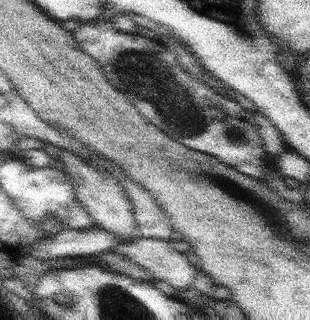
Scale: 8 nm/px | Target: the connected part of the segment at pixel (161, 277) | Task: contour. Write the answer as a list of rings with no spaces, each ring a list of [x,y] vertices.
[[[139,238],[129,245],[118,245],[114,252],[137,262],[155,281],[165,281],[184,291],[192,287],[198,271],[185,254],[175,250],[174,243],[174,240]]]

